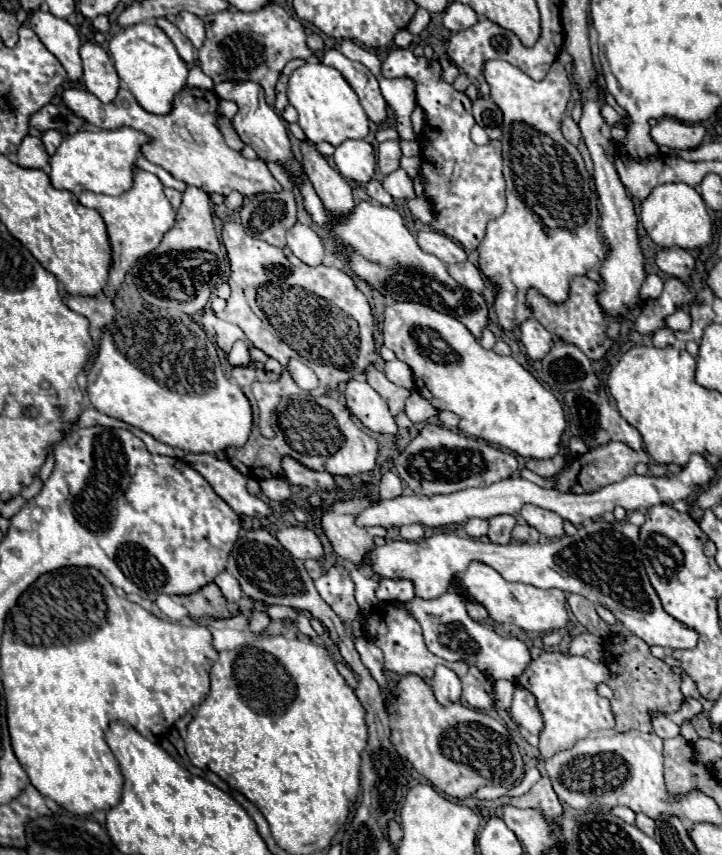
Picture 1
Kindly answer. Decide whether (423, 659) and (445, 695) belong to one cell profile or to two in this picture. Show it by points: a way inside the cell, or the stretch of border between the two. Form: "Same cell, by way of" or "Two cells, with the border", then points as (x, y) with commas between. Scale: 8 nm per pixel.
Two cells, with the border (428, 681), (432, 680), (432, 677), (435, 675), (435, 668), (439, 664), (449, 667), (460, 678)

